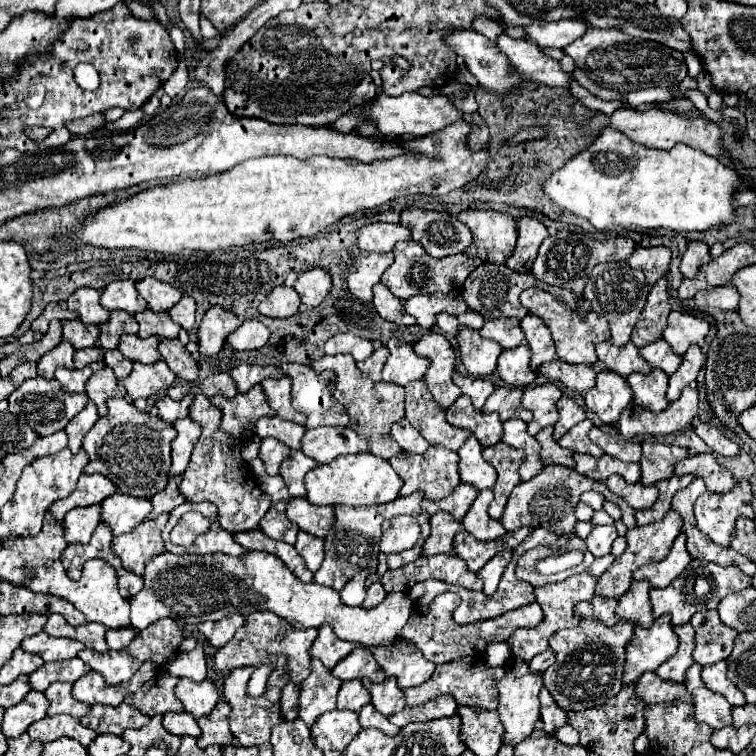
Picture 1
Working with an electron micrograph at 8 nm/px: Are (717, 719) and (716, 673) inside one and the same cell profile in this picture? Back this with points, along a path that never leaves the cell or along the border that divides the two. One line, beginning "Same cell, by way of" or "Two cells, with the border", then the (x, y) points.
Two cells, with the border (703, 668), (701, 678), (706, 687), (710, 691), (725, 697), (733, 708)

